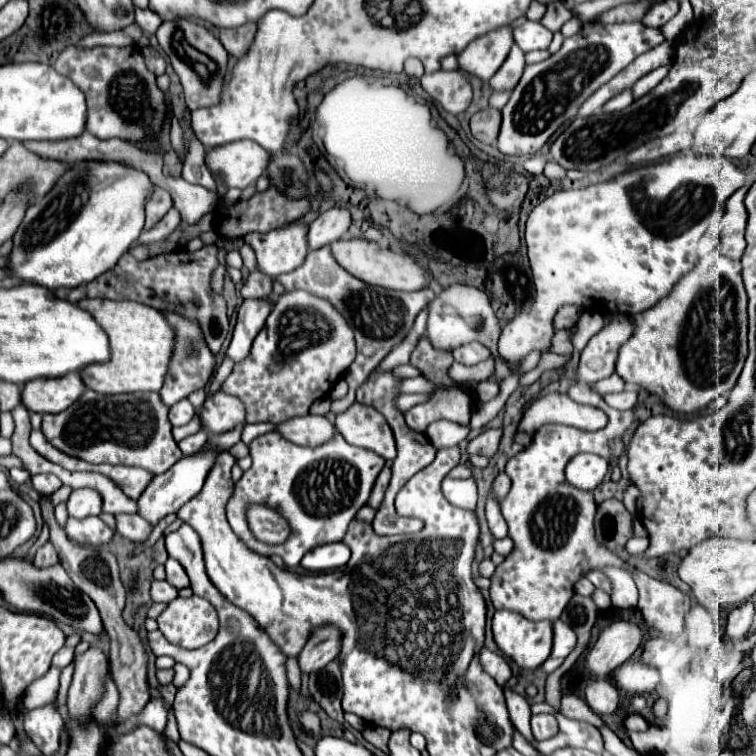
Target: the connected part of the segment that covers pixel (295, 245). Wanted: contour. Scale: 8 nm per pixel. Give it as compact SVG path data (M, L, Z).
M288 225L268 233L248 233L244 241L258 247L258 271L272 279L294 271L308 255L306 225Z

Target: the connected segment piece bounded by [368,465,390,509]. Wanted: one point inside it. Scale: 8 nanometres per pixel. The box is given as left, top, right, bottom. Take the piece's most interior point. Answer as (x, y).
(383, 479)

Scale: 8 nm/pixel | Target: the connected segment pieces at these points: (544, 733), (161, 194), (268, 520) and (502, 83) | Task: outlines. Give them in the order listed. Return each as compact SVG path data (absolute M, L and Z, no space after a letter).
M550 713L532 715L532 733L534 733L534 739L538 739L538 741L554 737L558 733L558 723L556 723L554 715L550 715Z
M152 187L152 193L146 199L146 225L144 225L144 229L150 229L156 221L160 221L170 207L172 207L170 193L162 187Z
M256 503L248 505L246 519L250 523L252 533L264 543L270 543L270 545L284 543L286 537L290 535L288 521L274 509L268 509L268 505L256 505Z
M512 45L506 61L496 71L496 75L490 79L492 89L494 91L502 91L502 89L512 91L514 85L518 85L518 81L522 77L522 71L524 71L524 53L518 45Z

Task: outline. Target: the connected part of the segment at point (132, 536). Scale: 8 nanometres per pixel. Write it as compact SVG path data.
M116 515L116 521L118 521L116 531L122 537L126 537L126 539L138 543L138 545L142 545L152 533L152 527L140 515Z

